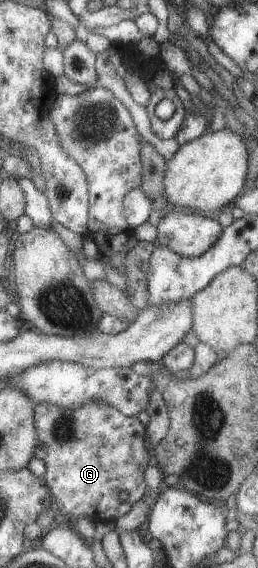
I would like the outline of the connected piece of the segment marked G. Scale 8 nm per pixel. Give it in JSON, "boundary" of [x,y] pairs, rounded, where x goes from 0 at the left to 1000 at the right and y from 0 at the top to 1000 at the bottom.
{"boundary":[[[357,706],[295,722],[264,722],[221,711],[136,713],[151,787],[140,805],[171,813],[174,840],[202,859],[209,882],[248,917],[279,921],[298,910],[337,908],[364,921],[446,917],[484,907],[508,889],[566,868],[554,826],[578,808],[562,787],[566,752],[527,732],[488,732],[407,708]]]}

